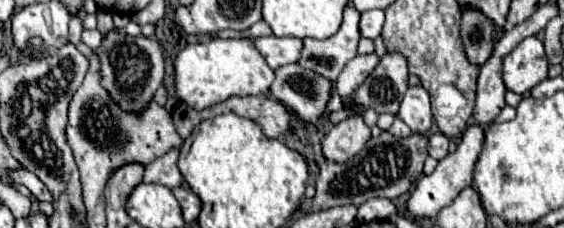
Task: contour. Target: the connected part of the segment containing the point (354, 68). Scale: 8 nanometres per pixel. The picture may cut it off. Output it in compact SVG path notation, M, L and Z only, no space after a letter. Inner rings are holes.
M367 53L367 55L357 55L355 59L351 59L345 69L341 71L341 75L335 81L335 89L337 93L349 101L351 93L355 91L355 87L359 87L359 83L363 83L363 79L377 67L379 57L375 53Z

